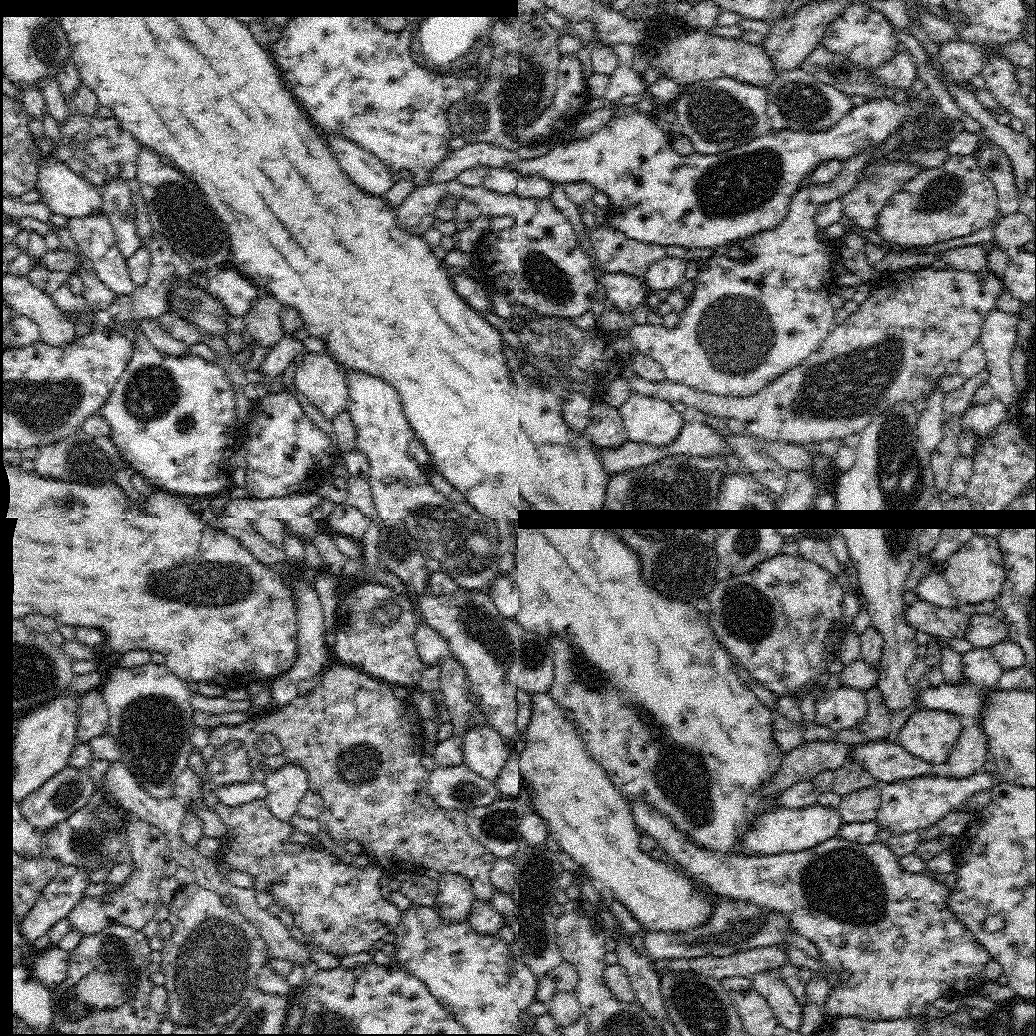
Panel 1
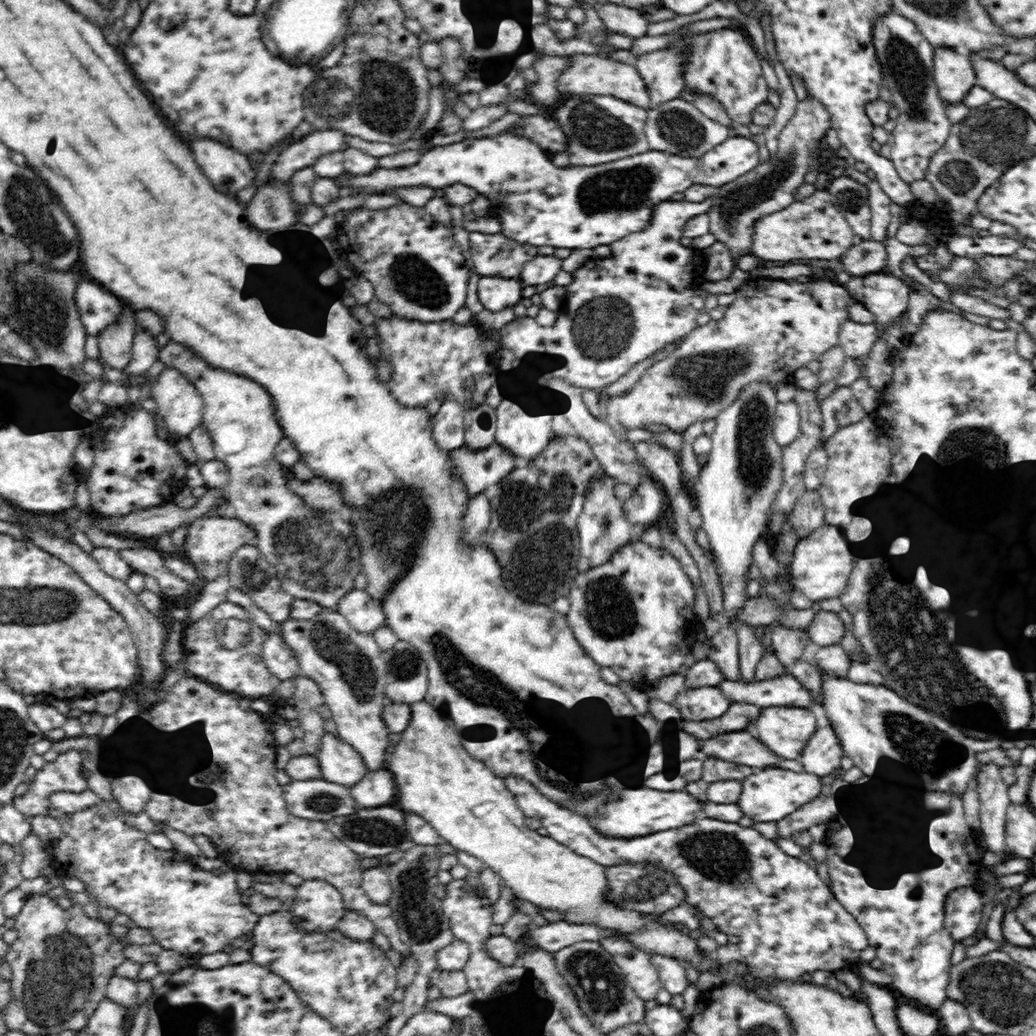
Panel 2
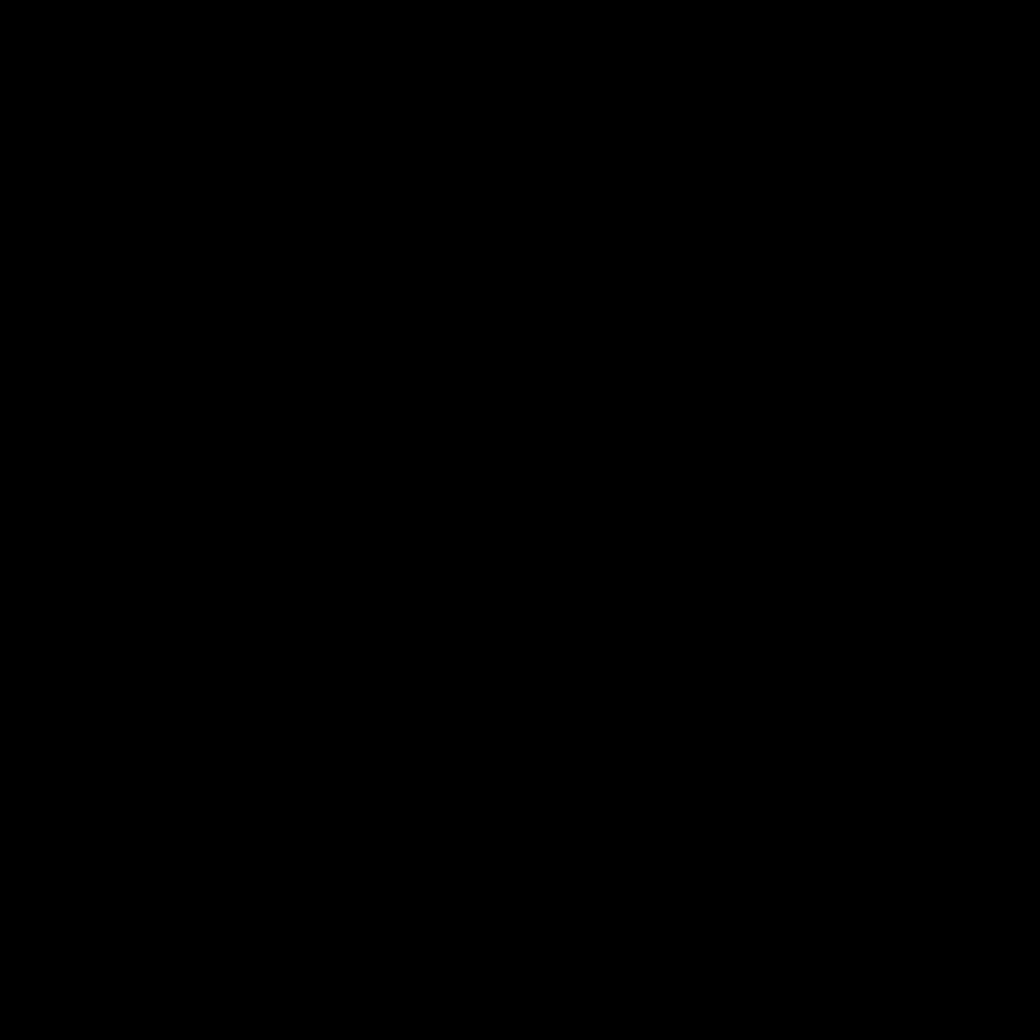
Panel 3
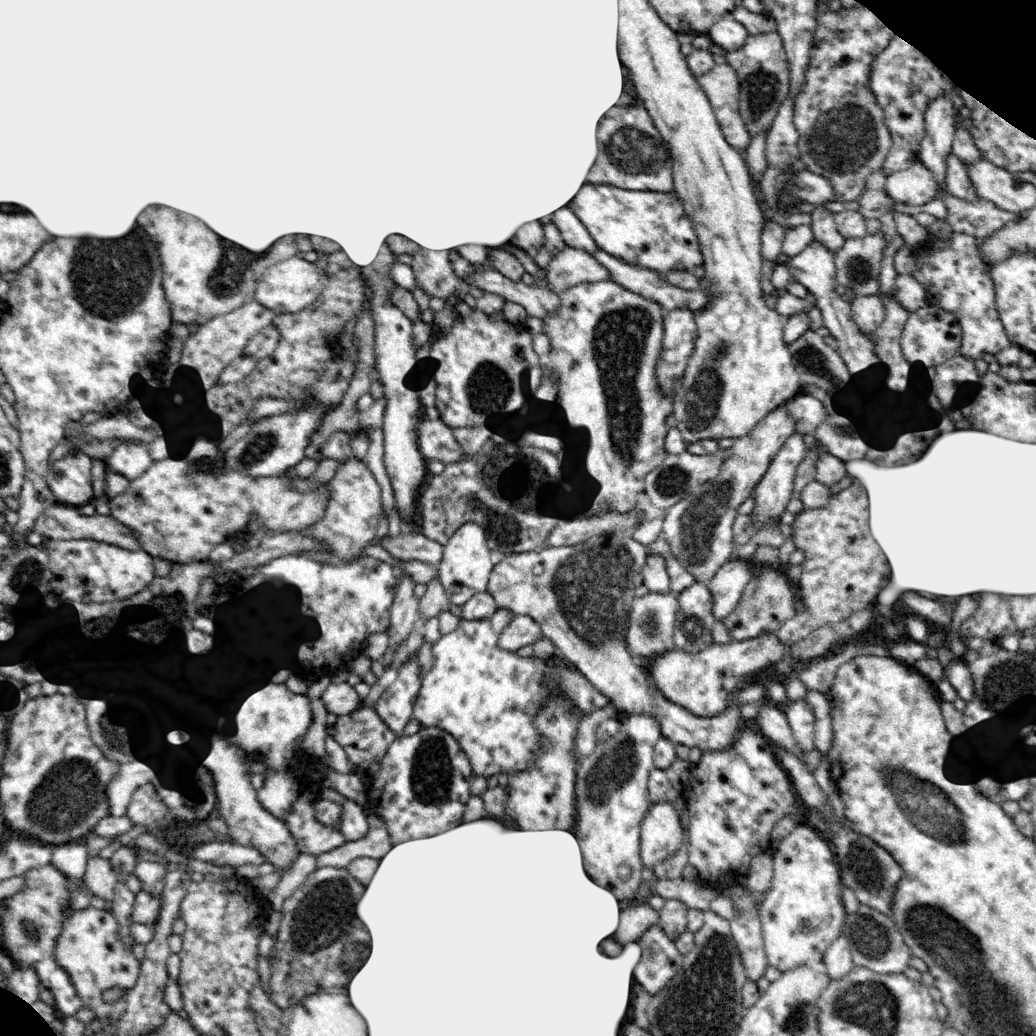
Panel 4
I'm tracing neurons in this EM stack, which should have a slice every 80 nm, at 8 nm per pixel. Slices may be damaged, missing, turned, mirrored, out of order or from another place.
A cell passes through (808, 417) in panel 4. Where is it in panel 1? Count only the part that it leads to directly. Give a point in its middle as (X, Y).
(514, 782)

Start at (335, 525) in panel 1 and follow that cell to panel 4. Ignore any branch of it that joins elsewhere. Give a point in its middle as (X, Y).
(703, 683)

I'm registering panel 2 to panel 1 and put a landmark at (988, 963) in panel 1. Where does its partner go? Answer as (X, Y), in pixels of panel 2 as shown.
(864, 943)

